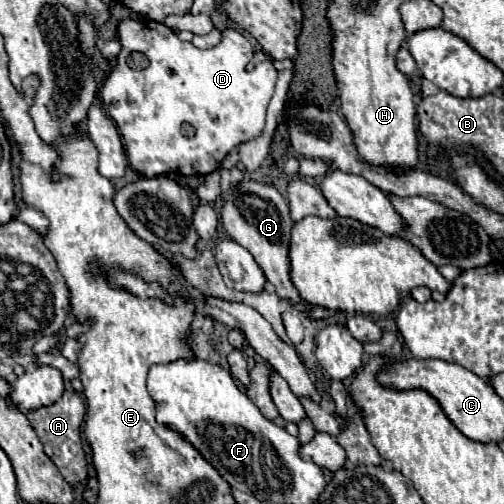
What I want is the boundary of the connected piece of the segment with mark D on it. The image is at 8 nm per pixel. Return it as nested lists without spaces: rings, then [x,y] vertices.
[[[126,19],[118,23],[118,39],[122,43],[122,51],[104,83],[102,101],[122,135],[130,167],[140,175],[158,177],[172,171],[182,175],[206,175],[220,167],[232,147],[262,133],[278,71],[272,61],[262,63],[262,69],[246,71],[246,65],[254,55],[254,47],[240,31],[232,27],[224,29],[220,43],[202,51],[192,43],[180,41],[164,23]]]

